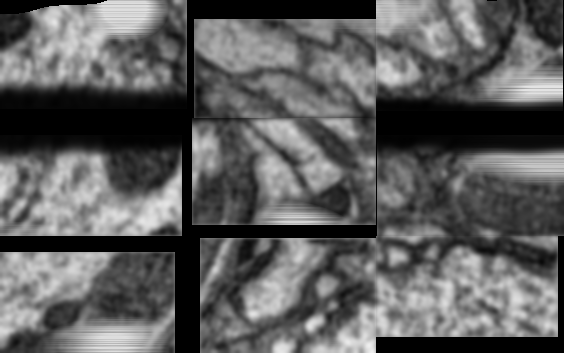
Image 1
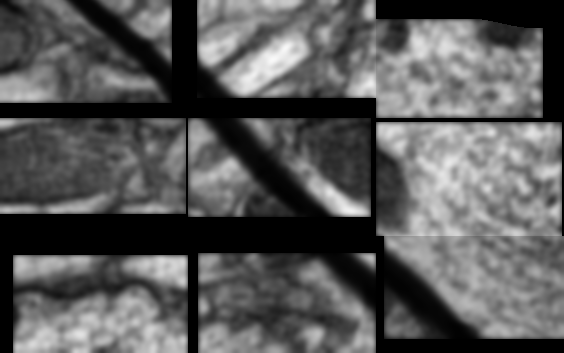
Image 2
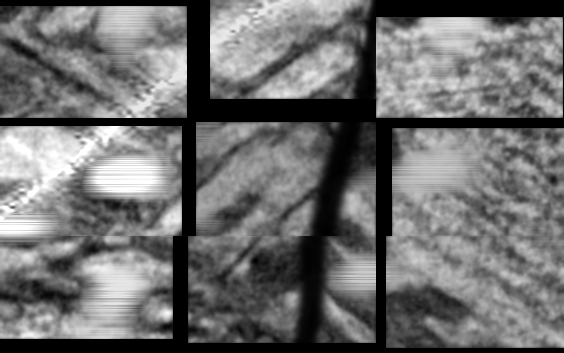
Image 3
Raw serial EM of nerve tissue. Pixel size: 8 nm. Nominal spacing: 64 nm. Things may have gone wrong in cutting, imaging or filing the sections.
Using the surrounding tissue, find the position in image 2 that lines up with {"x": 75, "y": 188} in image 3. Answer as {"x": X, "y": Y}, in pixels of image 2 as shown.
{"x": 78, "y": 130}

